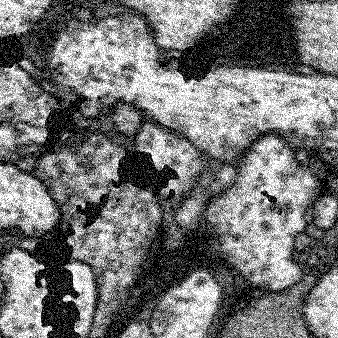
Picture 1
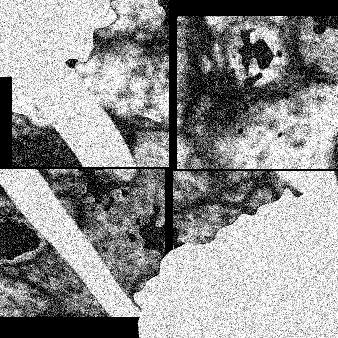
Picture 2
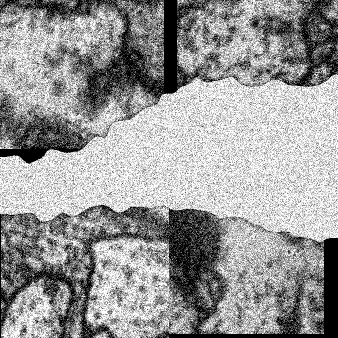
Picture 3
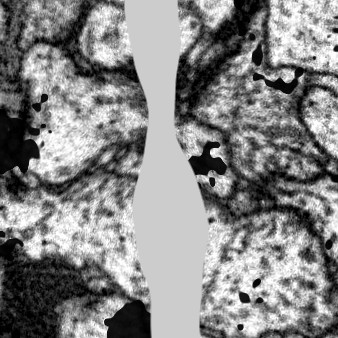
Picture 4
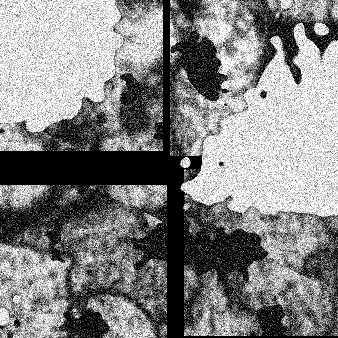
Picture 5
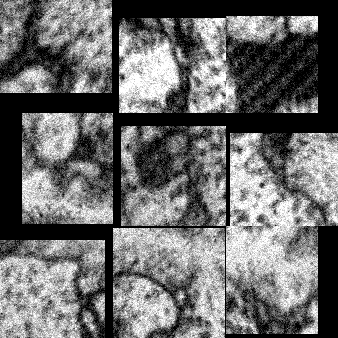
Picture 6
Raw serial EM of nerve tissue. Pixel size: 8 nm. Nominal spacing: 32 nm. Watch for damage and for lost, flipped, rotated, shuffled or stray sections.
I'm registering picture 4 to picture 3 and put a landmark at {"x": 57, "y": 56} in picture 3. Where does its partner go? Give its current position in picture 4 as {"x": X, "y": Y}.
{"x": 73, "y": 107}

